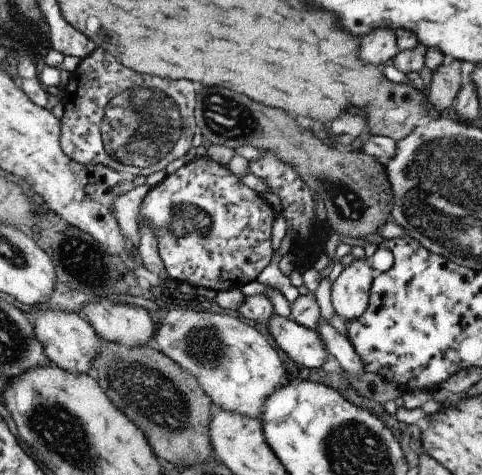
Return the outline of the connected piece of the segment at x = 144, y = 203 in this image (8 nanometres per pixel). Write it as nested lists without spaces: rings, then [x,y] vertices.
[[[204,156],[184,164],[151,187],[140,203],[138,224],[139,229],[143,225],[153,229],[159,257],[172,281],[215,291],[231,291],[256,281],[257,276],[270,264],[273,256],[272,222],[276,217],[273,206],[261,193],[246,186],[227,166]]]

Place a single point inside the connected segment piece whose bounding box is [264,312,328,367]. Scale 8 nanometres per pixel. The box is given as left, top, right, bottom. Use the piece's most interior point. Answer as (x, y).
(303, 346)

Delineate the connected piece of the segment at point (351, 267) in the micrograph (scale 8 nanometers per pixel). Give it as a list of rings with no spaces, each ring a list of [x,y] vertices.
[[[368,258],[354,259],[346,268],[337,269],[336,280],[331,284],[331,299],[335,311],[346,322],[358,318],[368,308],[370,287],[376,272]]]

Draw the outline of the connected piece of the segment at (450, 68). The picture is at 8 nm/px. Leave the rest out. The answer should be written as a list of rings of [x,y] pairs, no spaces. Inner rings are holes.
[[[454,59],[450,64],[442,63],[433,72],[429,94],[426,96],[429,108],[442,112],[454,106],[452,102],[462,88],[461,64],[461,60]]]

